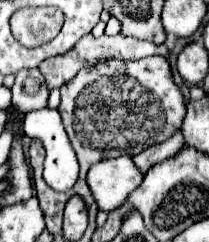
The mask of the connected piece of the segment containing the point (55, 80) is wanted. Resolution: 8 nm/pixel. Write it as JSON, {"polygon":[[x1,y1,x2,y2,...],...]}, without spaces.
{"polygon":[[92,33,84,35,68,53,64,55,56,55,56,57,50,57,46,61,42,61,38,65,40,73,44,75,46,79,46,87,48,91,52,91,54,87,60,87,64,81,70,81,80,69,84,67,90,67,90,65,96,65,98,61,106,61,106,59,122,59,122,61,136,61,136,59,144,59,144,57,150,57,150,55,168,55,170,49,166,45,156,45,152,41,142,41,142,39,134,39,134,37,124,37,124,35,114,35,114,37,108,37,108,35,102,35,102,37,94,37]]}

